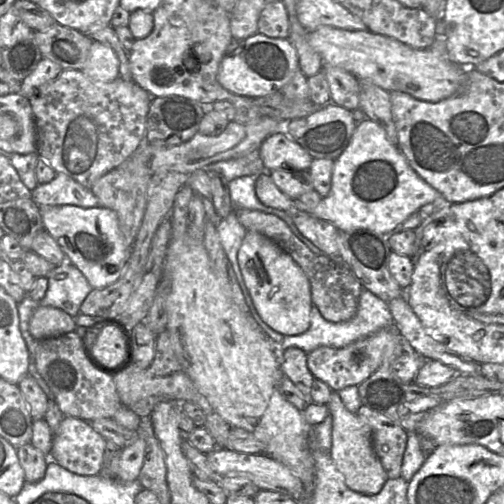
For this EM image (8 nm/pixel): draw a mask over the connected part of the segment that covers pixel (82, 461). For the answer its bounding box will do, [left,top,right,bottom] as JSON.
[49,416,106,476]

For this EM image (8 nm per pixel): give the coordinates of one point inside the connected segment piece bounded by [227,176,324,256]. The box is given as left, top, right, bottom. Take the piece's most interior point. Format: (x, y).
(242, 191)

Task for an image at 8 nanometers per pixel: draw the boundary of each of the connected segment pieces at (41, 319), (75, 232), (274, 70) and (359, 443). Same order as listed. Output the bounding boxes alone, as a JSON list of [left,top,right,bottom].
[[29,306,76,340],[41,205,132,288],[217,33,298,98],[327,391,388,494]]

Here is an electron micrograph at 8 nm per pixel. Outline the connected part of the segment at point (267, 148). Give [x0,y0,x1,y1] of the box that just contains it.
[259,132,313,172]

